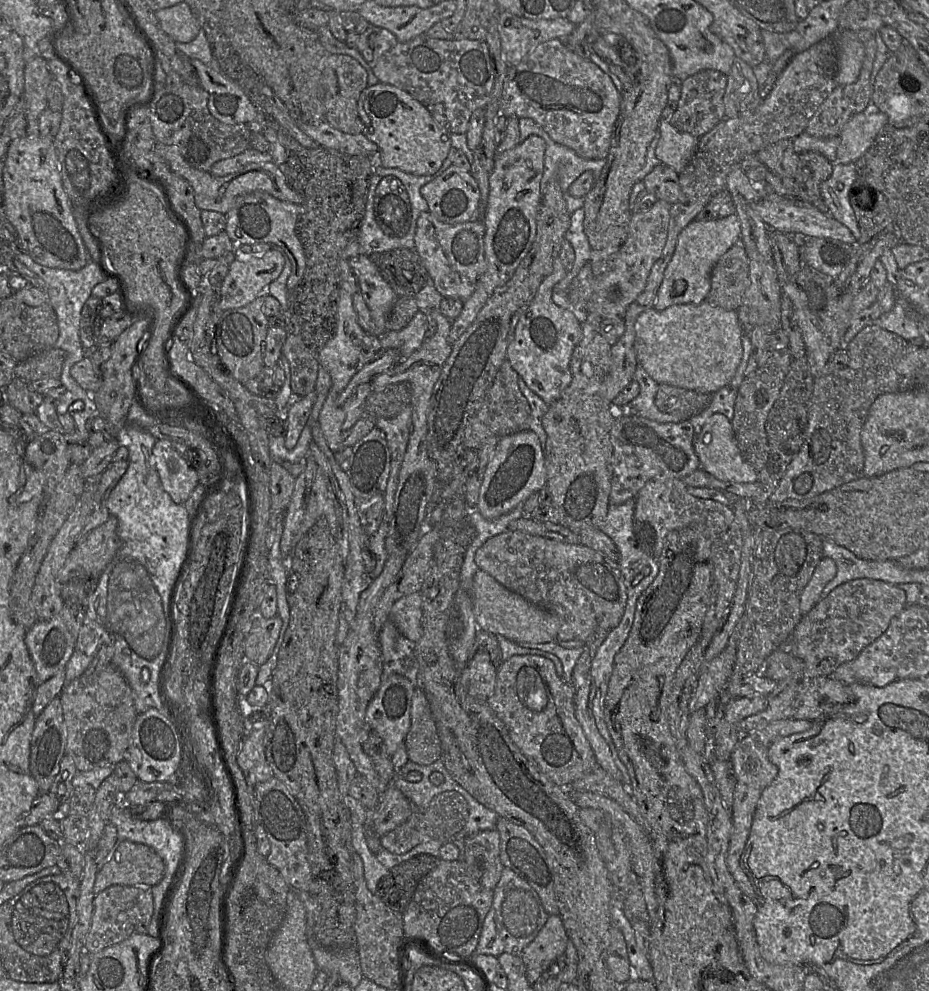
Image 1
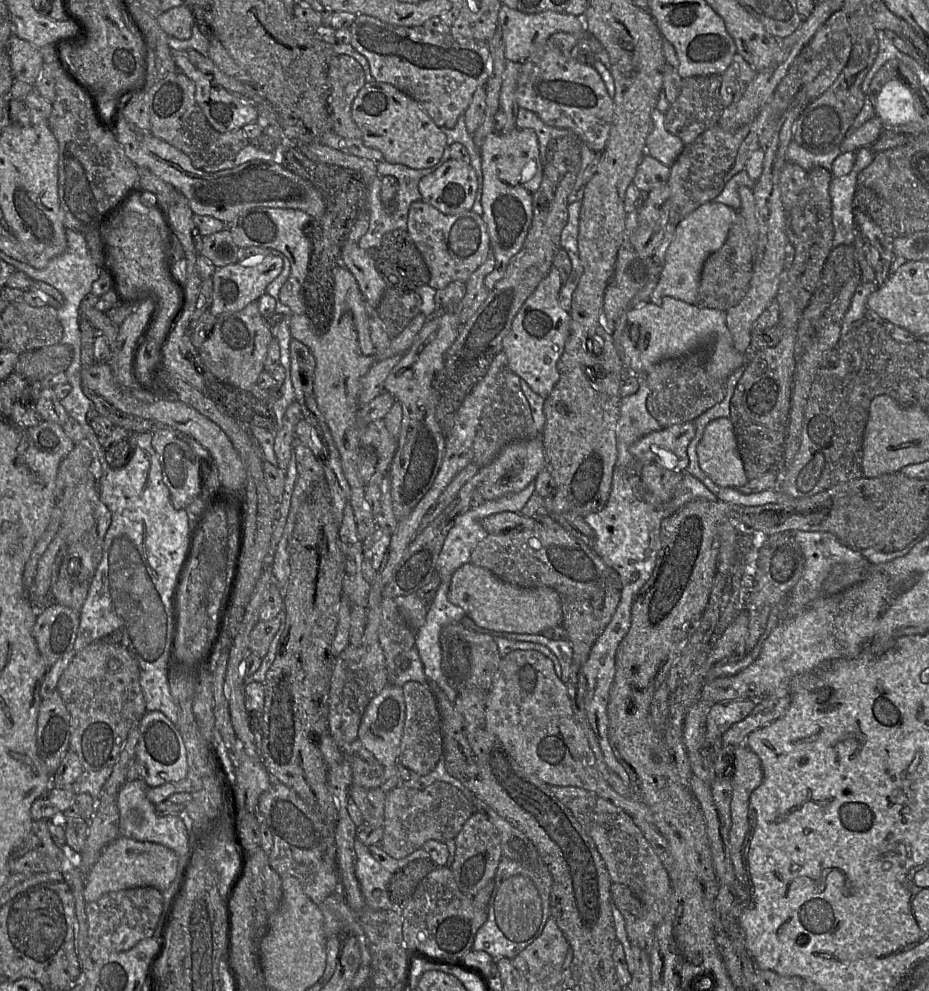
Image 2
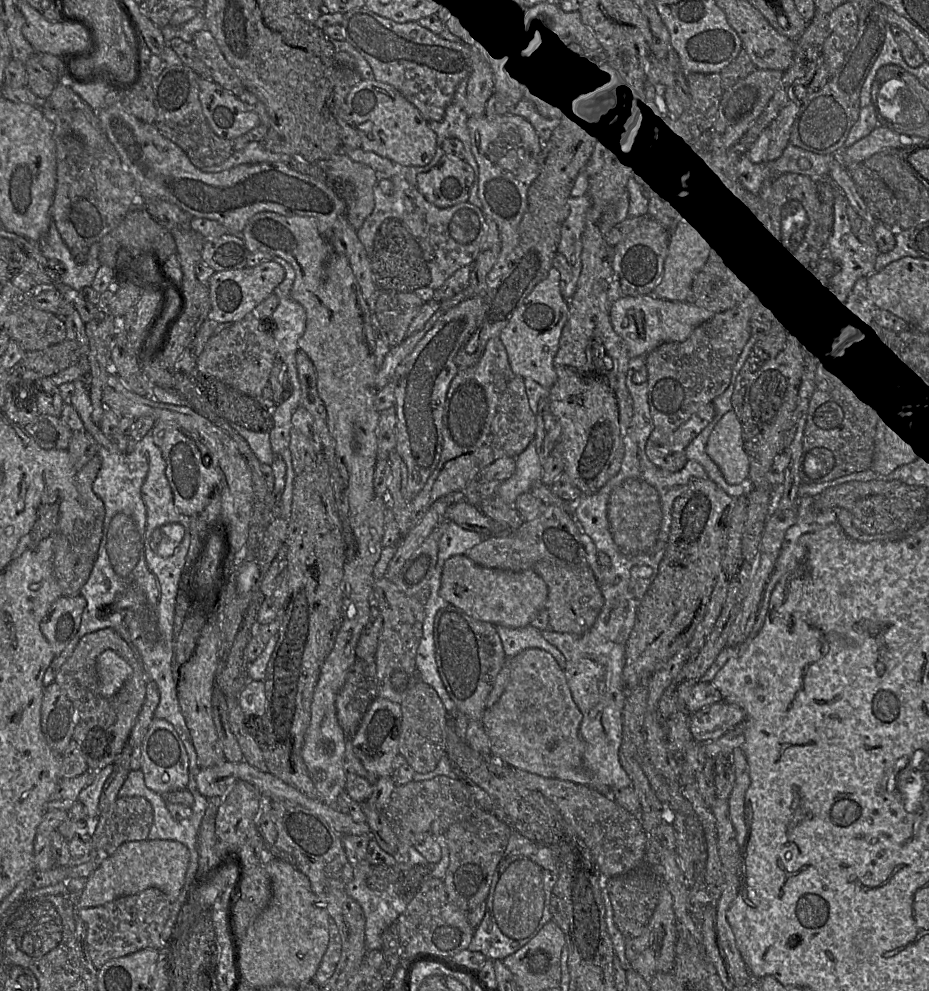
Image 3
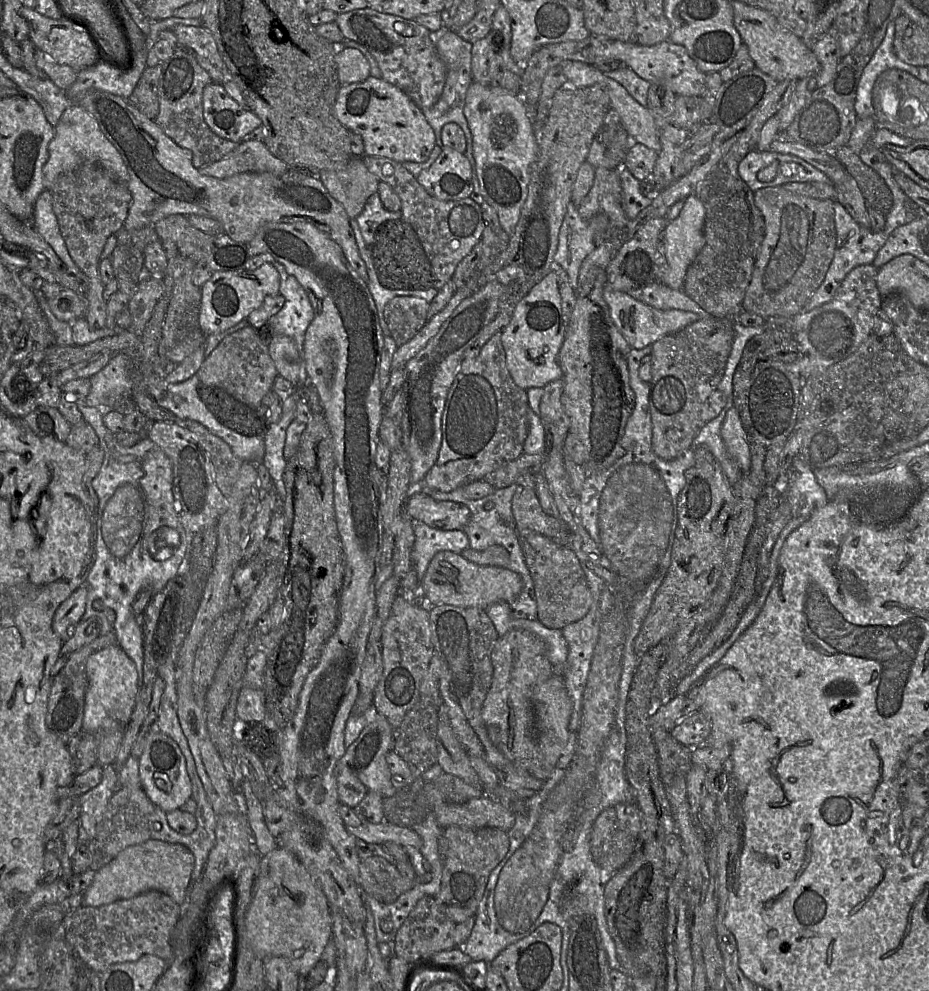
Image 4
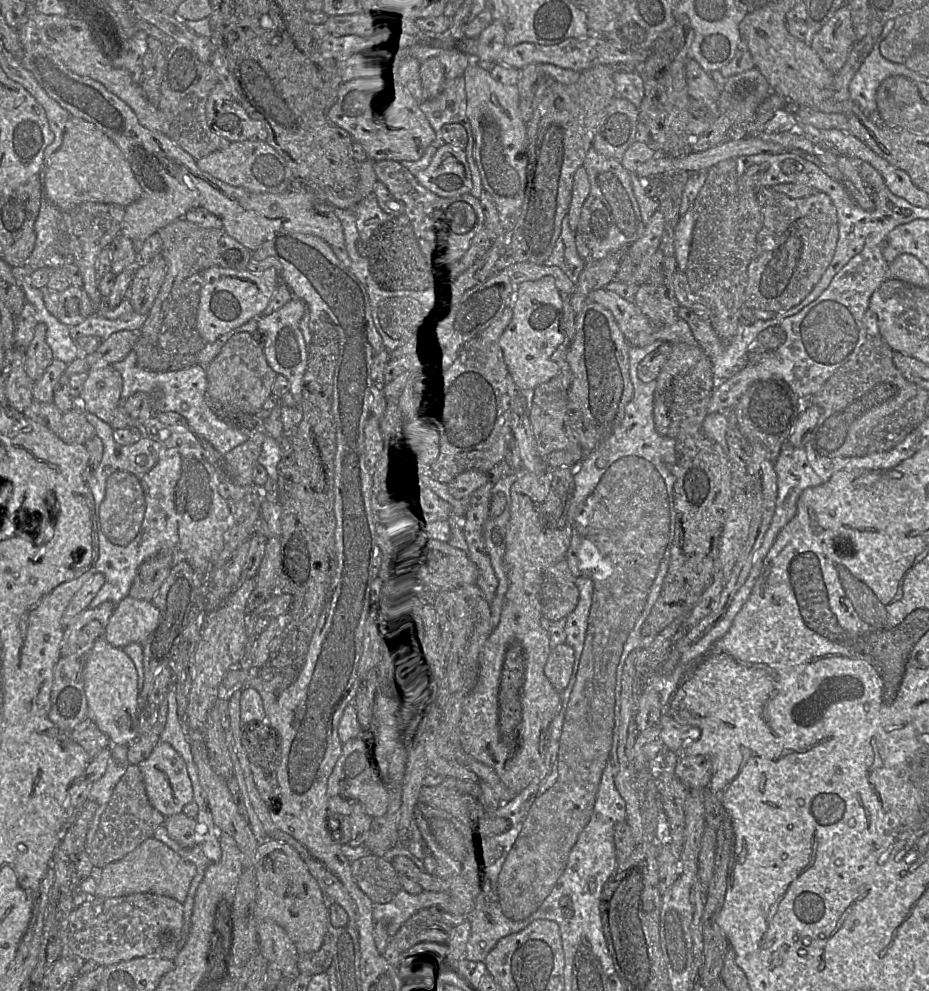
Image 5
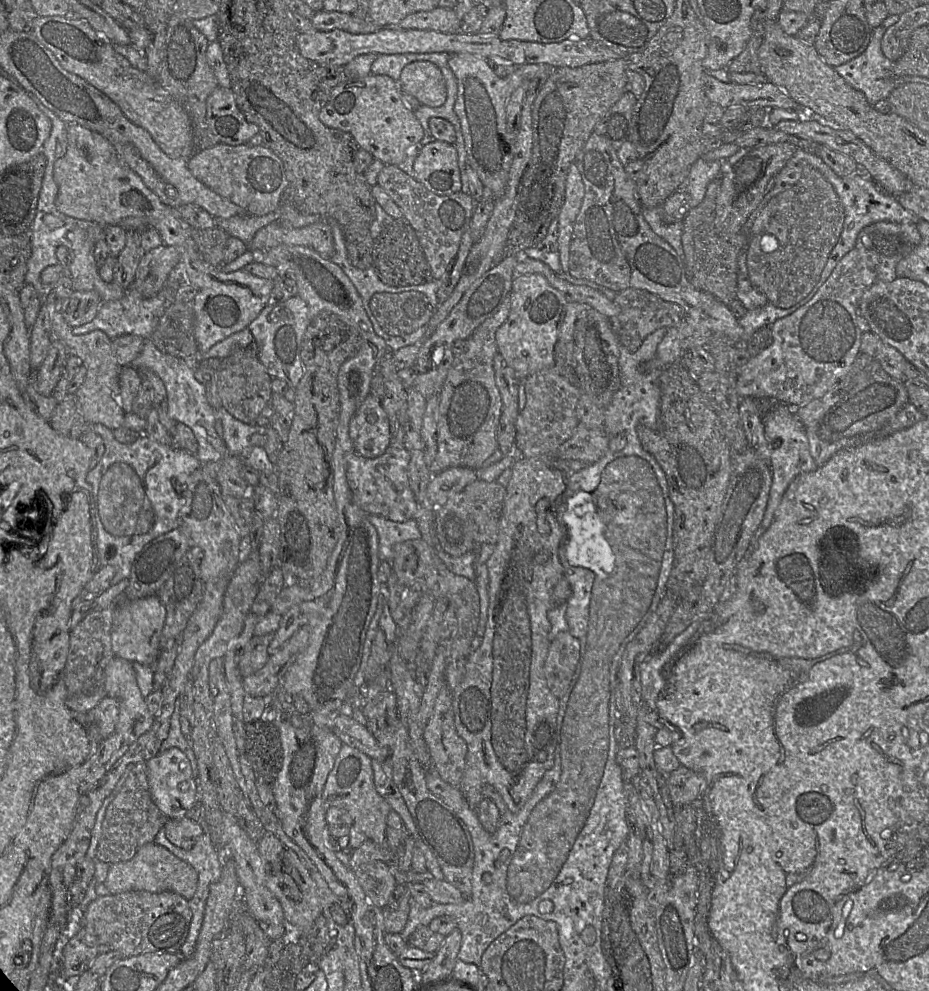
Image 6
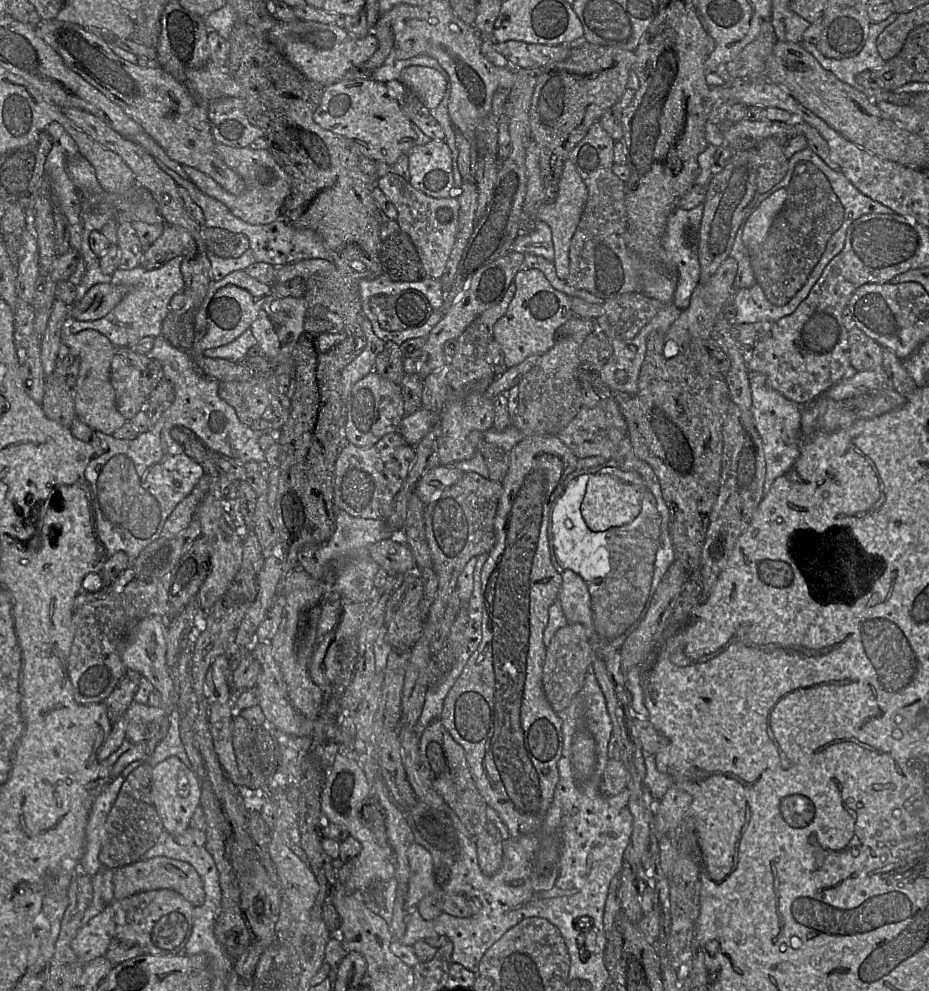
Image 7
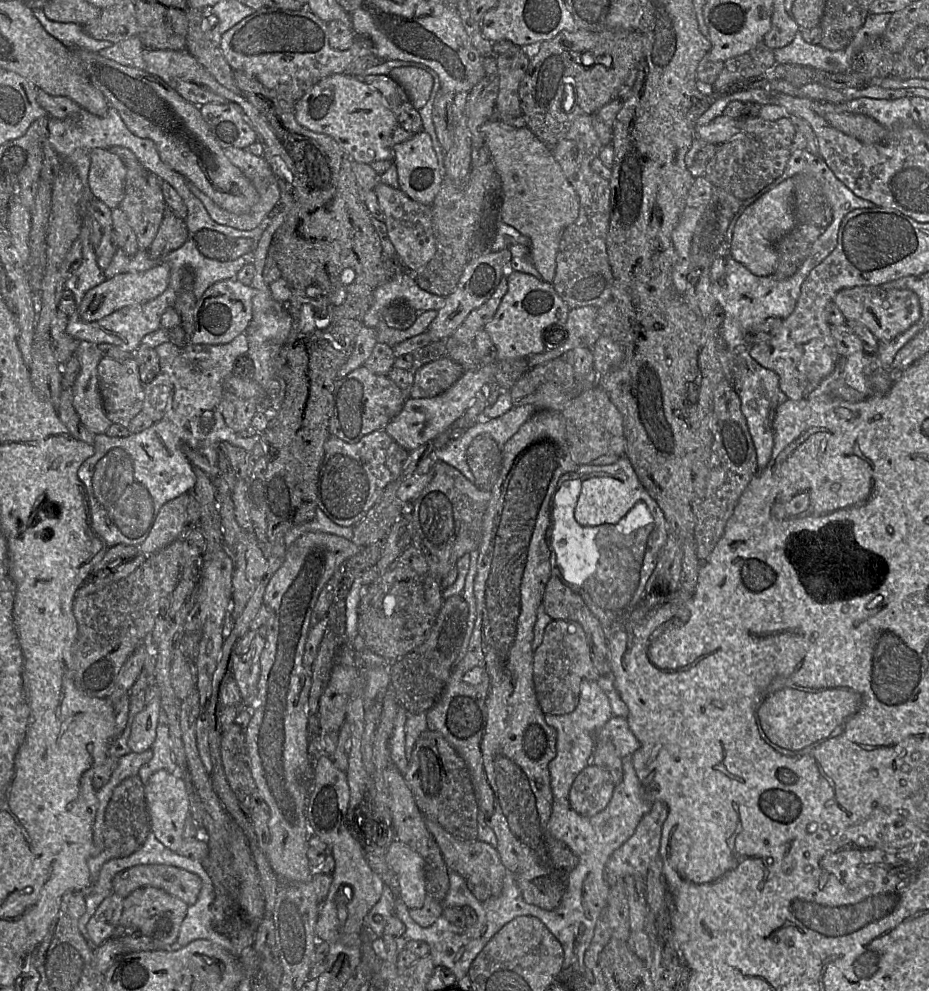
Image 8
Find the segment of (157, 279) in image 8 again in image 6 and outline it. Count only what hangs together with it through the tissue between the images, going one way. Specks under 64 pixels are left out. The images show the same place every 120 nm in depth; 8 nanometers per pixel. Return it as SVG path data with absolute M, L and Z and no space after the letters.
M75 291L59 302L64 321L71 327L90 322L97 314L102 300L95 291Z

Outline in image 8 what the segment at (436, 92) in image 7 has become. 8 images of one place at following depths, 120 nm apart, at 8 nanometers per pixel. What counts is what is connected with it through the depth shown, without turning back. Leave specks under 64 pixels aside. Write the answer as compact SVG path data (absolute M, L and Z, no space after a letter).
M403 66L392 69L389 76L406 90L415 109L419 110L427 103L434 84L433 77L427 71Z

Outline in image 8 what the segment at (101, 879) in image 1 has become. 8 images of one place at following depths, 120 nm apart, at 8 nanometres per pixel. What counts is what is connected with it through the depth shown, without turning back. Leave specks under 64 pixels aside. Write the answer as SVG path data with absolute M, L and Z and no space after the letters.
M140 864L118 872L112 883L113 892L122 898L141 887L162 889L188 905L194 904L202 889L201 878L187 870L163 864Z

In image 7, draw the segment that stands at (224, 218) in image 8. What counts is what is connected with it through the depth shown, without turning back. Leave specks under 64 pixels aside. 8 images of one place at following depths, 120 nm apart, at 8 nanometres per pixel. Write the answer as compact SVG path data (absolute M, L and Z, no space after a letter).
M216 143L215 151L220 159L245 183L245 190L233 195L224 190L208 175L190 166L182 166L185 176L205 195L226 206L237 218L253 225L269 224L279 218L280 209L290 194L291 180L288 174L278 165L267 149L254 150L250 147L235 148Z

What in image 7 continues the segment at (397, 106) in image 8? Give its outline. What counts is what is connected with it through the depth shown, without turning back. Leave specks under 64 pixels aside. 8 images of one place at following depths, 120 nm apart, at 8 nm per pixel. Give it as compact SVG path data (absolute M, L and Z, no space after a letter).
M396 79L386 82L385 85L389 95L397 101L412 123L430 139L444 140L442 127L412 91Z

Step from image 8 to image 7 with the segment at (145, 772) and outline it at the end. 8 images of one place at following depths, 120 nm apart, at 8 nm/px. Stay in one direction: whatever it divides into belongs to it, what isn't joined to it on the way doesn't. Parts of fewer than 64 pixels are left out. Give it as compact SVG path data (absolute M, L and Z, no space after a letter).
M176 706L169 714L167 734L155 747L153 754L148 759L148 764L153 767L172 756L179 758L185 765L192 769L180 737L179 712Z

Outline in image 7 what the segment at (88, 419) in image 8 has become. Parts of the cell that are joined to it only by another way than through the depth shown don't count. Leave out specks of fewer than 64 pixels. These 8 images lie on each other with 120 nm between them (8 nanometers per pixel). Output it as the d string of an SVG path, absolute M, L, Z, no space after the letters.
M67 317L62 326L61 338L63 346L67 347L74 357L80 359L77 382L71 389L76 415L94 431L112 435L126 423L126 419L117 409L115 390L110 381L111 361L117 347L106 336L93 329L73 334L70 332L71 324L72 318Z

